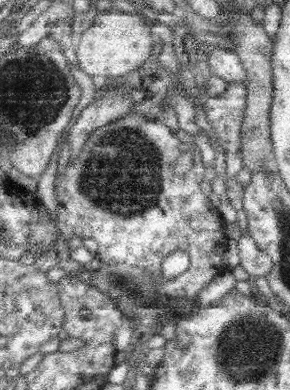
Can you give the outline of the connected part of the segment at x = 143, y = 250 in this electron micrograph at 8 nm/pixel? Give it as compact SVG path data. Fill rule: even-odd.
M128 113L125 117L94 129L87 147L73 163L54 181L54 194L58 204L57 225L65 241L72 237L89 238L98 244L97 256L101 264L138 265L158 281L158 293L167 297L195 299L217 275L223 275L223 255L227 251L225 223L219 211L213 209L208 195L201 191L201 181L206 182L205 165L195 145L183 143L180 135L169 129L160 118L148 119L143 114ZM190 152L193 166L185 175L175 174L175 163L181 153ZM187 251L191 259L189 269L175 279L162 277L162 264L167 255Z

